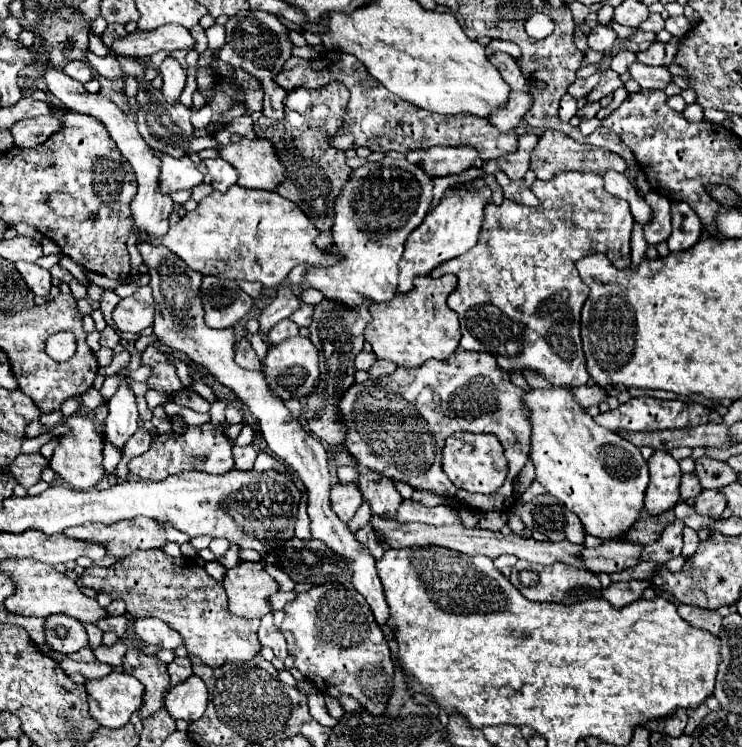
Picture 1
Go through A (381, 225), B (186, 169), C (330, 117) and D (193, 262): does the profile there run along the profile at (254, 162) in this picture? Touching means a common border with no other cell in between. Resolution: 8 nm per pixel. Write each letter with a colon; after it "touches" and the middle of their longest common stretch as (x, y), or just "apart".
A: apart
B: apart
C: touches (279, 160)
D: touches (255, 188)

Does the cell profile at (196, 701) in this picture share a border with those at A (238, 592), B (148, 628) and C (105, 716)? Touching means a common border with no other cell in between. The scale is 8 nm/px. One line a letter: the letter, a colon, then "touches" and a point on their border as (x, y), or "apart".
A: apart
B: apart
C: apart

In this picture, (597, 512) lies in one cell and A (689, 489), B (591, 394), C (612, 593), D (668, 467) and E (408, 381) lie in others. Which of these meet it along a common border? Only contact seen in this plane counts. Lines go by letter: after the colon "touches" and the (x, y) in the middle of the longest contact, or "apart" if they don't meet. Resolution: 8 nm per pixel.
A: apart
B: touches (575, 401)
C: apart
D: touches (647, 484)
E: touches (531, 424)

